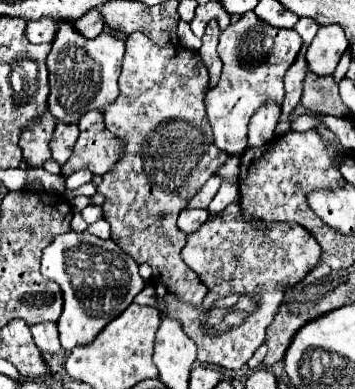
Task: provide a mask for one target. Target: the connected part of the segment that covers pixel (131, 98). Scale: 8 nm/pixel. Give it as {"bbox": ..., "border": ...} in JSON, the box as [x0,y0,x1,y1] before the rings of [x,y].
{"bbox":[97,31,229,307],"border":[[[141,31],[131,33],[125,41],[125,47],[123,71],[119,77],[121,93],[113,105],[103,109],[103,115],[107,129],[123,137],[127,147],[123,157],[109,173],[103,175],[103,181],[97,187],[97,191],[105,195],[103,217],[111,223],[111,239],[137,263],[149,263],[153,267],[153,283],[163,283],[167,291],[177,297],[177,301],[197,307],[209,289],[181,259],[181,249],[185,247],[187,235],[177,229],[177,217],[183,209],[187,209],[189,197],[193,197],[193,193],[197,193],[197,189],[201,189],[201,185],[205,185],[205,181],[229,159],[227,153],[221,153],[221,149],[209,143],[213,133],[203,103],[209,89],[209,73],[197,51],[183,47],[161,49]]]}

